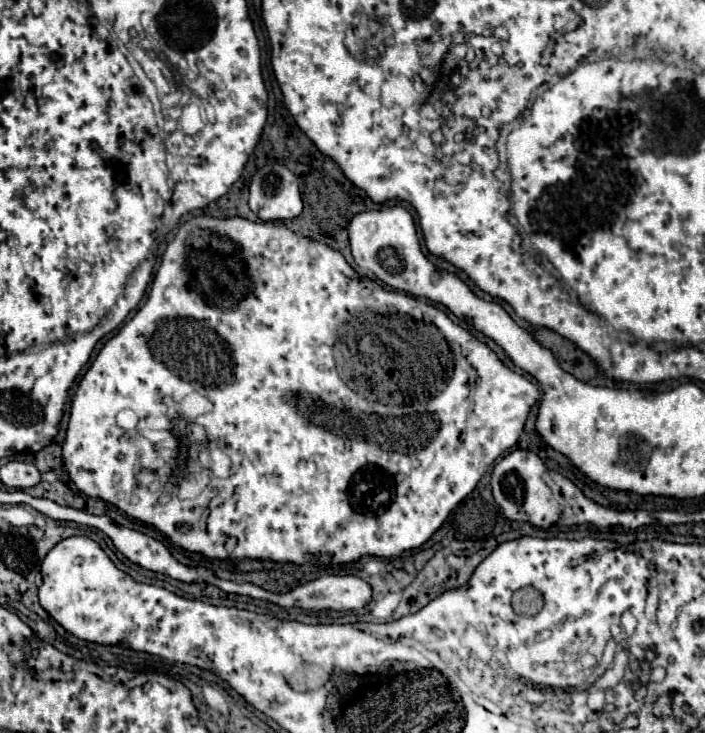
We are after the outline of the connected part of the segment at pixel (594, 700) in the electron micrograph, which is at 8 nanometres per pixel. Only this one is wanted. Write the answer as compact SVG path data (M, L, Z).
M596 687L590 689L588 690L587 705L592 711L600 712L606 706L605 693Z

